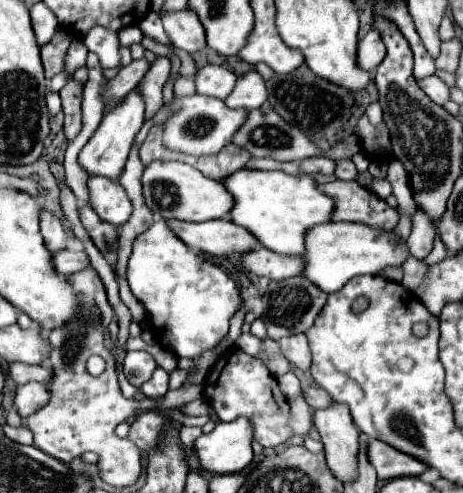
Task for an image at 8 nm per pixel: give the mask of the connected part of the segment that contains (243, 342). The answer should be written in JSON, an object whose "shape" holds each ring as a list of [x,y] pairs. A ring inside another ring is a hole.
{"shape":[[[242,333],[240,339],[236,341],[236,345],[238,345],[244,353],[248,353],[248,355],[252,355],[252,357],[260,357],[260,351],[262,351],[262,339],[254,337],[252,333]]]}

